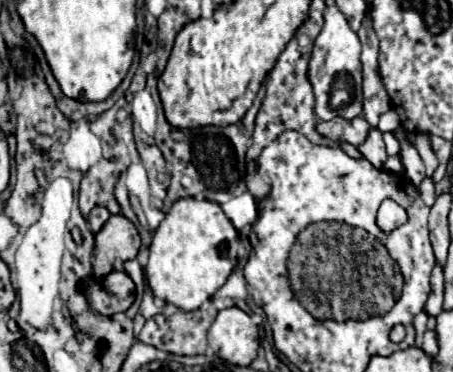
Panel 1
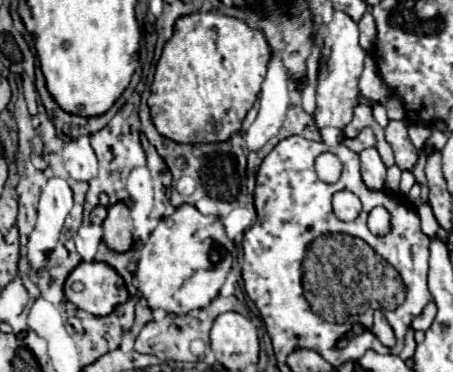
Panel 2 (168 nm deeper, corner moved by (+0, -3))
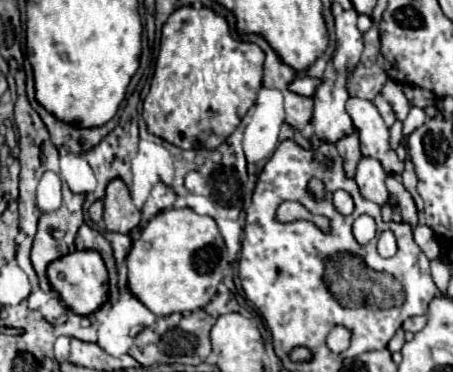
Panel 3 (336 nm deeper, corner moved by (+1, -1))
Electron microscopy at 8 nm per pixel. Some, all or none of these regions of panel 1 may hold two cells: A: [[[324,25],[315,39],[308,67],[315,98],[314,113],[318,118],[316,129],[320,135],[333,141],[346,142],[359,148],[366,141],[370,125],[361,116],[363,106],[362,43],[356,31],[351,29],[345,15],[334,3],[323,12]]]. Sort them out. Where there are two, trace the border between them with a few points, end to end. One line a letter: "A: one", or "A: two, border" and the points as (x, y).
A: two, border (360, 116), (349, 119), (335, 116), (329, 120), (318, 120)

